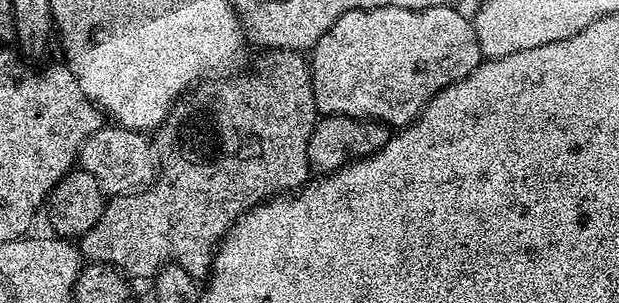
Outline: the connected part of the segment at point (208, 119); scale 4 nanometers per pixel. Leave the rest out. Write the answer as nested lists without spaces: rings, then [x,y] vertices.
[[[271,50],[265,55],[267,58],[262,62],[262,74],[255,78],[238,78],[242,76],[222,76],[217,80],[206,80],[195,85],[193,89],[182,95],[170,110],[170,115],[162,121],[152,138],[152,145],[156,151],[156,177],[148,188],[133,191],[129,194],[116,194],[107,201],[104,212],[92,228],[82,235],[80,249],[83,259],[87,263],[100,262],[103,266],[113,266],[115,270],[134,278],[153,279],[154,275],[162,266],[174,262],[184,272],[188,272],[194,278],[202,280],[209,275],[214,264],[214,251],[219,242],[226,237],[239,216],[246,214],[253,206],[260,206],[263,202],[275,197],[285,195],[287,192],[297,192],[311,181],[312,167],[308,160],[308,140],[312,136],[312,128],[319,120],[316,108],[316,96],[314,85],[310,75],[310,63],[305,53],[297,50]]]

